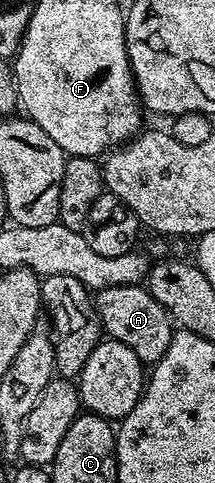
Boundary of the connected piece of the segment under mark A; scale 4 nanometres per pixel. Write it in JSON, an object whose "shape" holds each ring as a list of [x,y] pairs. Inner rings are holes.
{"shape":[[[137,284],[99,289],[93,302],[94,308],[98,310],[98,318],[102,320],[105,336],[132,347],[142,362],[156,362],[162,358],[164,351],[168,351],[168,343],[172,343],[176,329],[170,314],[151,295],[149,288]]]}

